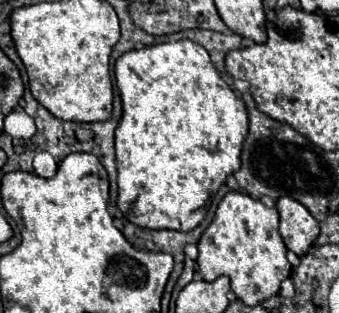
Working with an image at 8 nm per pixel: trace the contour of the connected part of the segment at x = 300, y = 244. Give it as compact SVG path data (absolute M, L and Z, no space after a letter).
M280 197L276 201L276 209L280 213L280 235L286 247L298 257L304 257L320 233L316 219L292 197Z

